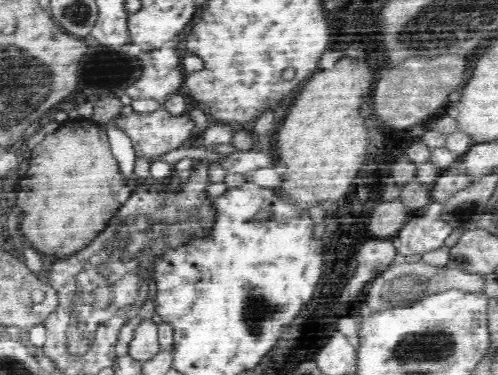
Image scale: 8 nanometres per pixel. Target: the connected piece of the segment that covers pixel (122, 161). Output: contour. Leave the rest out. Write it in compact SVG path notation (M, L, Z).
M113 120L105 124L105 130L111 145L112 154L118 161L119 173L128 180L128 185L133 180L135 151L130 136L124 134L119 128L115 127Z

